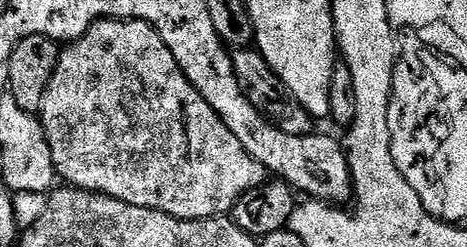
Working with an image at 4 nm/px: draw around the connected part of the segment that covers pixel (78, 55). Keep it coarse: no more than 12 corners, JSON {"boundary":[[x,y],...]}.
{"boundary":[[150,22],[66,45],[56,177],[228,215],[267,178]]}

